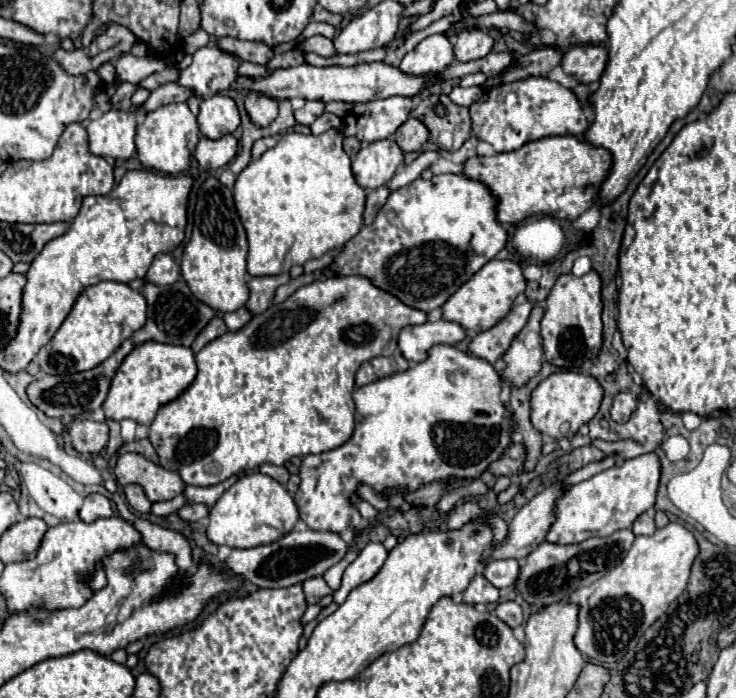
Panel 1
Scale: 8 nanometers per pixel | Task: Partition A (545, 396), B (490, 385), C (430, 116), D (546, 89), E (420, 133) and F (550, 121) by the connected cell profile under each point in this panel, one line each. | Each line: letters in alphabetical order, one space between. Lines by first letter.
A
B
C
D F
E

